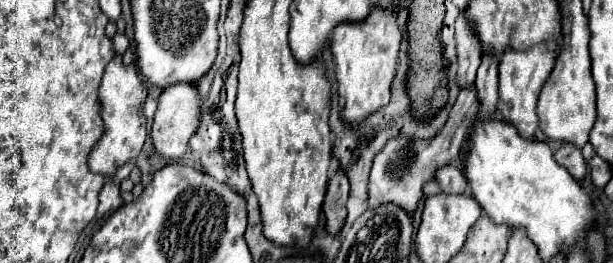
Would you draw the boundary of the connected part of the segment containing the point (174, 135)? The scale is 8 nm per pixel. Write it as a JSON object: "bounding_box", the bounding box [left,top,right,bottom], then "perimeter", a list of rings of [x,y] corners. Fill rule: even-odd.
{"bounding_box":[152,84,200,158],"perimeter":[[[172,84],[160,96],[160,104],[152,124],[152,140],[158,154],[164,158],[182,158],[190,136],[196,132],[200,122],[200,96],[192,84]]]}

